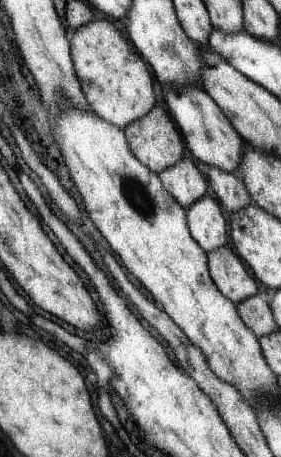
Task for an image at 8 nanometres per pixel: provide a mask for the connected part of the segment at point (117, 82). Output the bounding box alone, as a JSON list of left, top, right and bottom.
[72,18,156,129]

